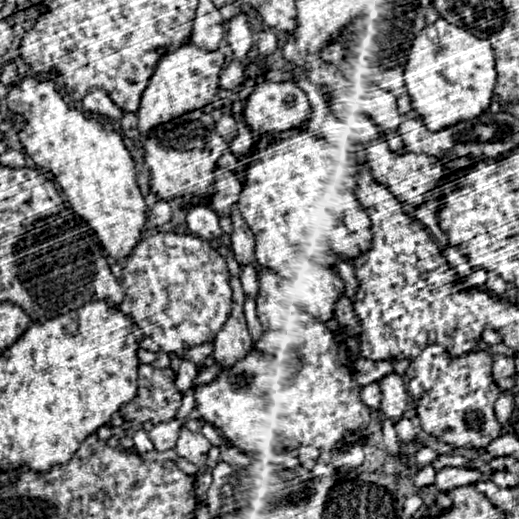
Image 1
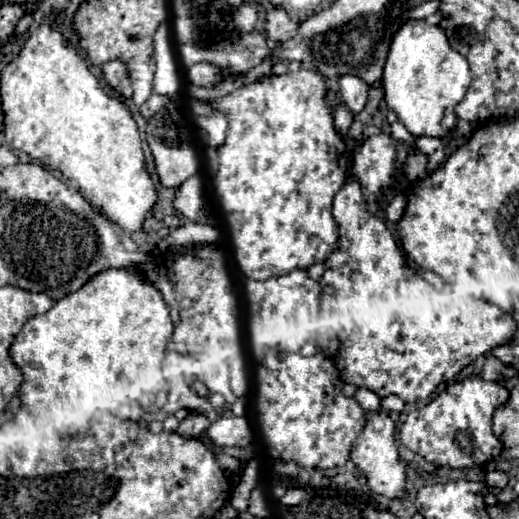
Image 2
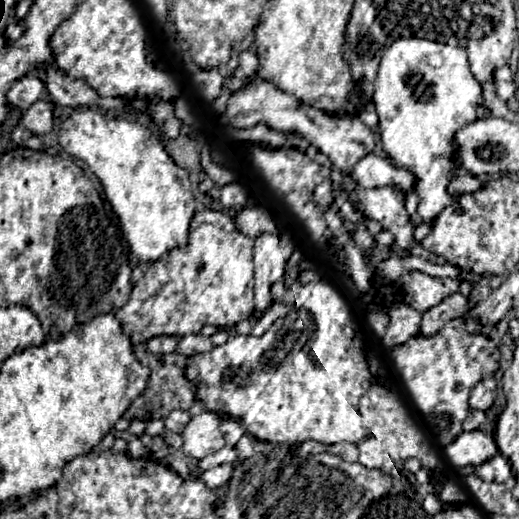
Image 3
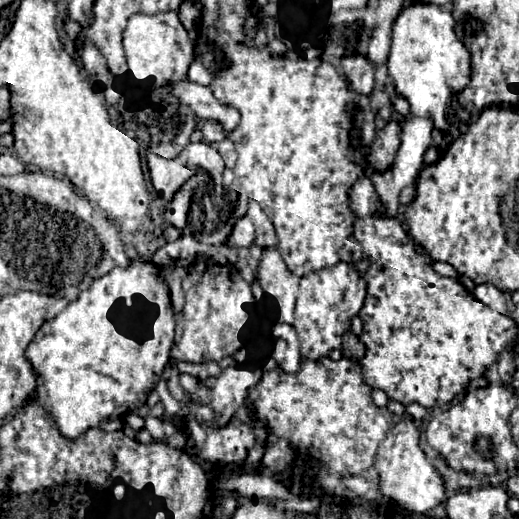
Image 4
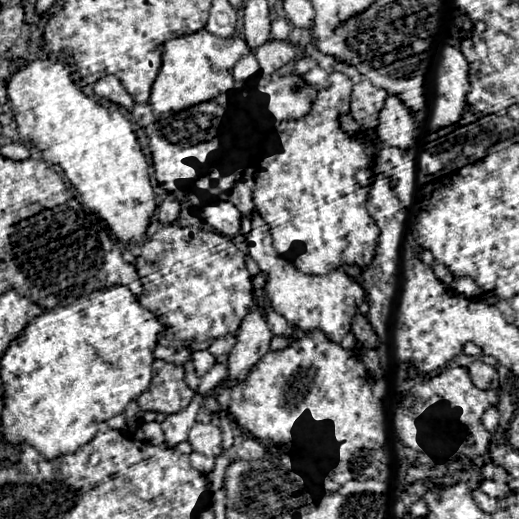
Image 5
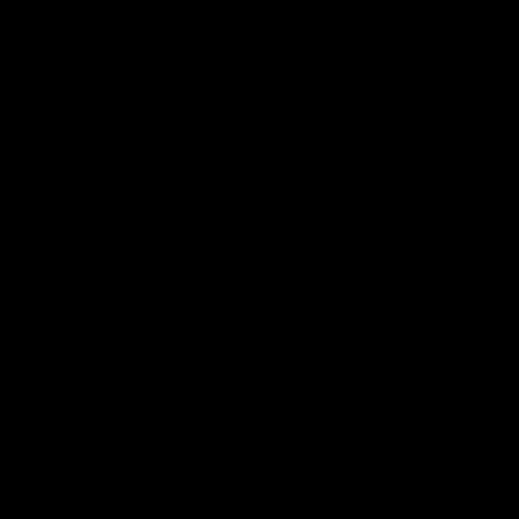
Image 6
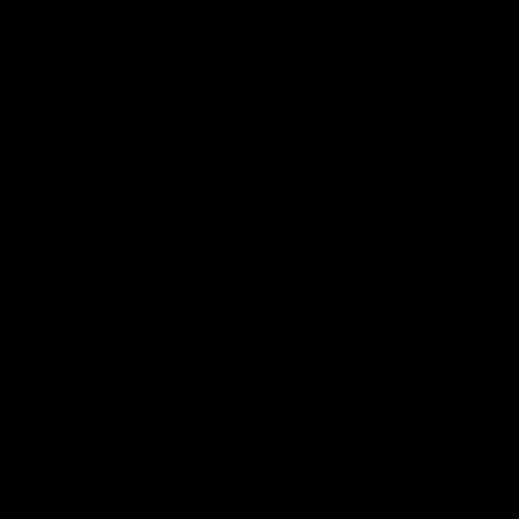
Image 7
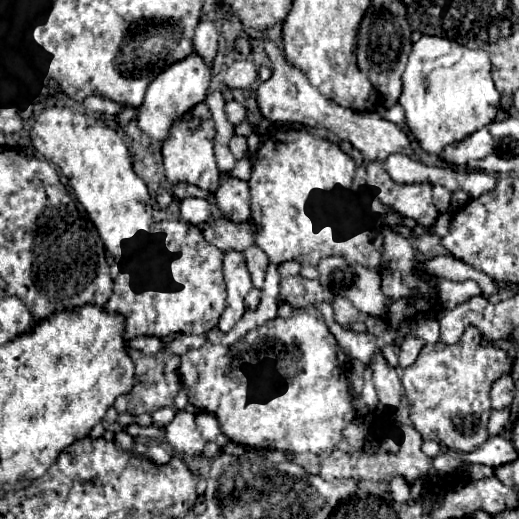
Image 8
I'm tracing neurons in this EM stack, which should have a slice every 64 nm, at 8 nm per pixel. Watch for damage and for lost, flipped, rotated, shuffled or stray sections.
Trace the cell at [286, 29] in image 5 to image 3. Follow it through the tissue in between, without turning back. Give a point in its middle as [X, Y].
[344, 138]

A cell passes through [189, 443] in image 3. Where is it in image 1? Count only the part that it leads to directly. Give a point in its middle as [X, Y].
[194, 448]

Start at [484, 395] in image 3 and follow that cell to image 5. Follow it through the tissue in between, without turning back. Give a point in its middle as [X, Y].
[485, 377]

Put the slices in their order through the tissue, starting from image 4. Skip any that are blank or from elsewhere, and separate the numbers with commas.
4, 2, 5, 1, 8, 3

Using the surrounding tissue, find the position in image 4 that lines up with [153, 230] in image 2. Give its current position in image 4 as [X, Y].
[154, 239]

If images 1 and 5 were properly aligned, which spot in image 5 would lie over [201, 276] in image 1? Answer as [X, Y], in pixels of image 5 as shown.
[216, 267]

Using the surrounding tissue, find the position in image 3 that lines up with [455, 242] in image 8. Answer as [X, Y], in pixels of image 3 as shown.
[430, 243]

